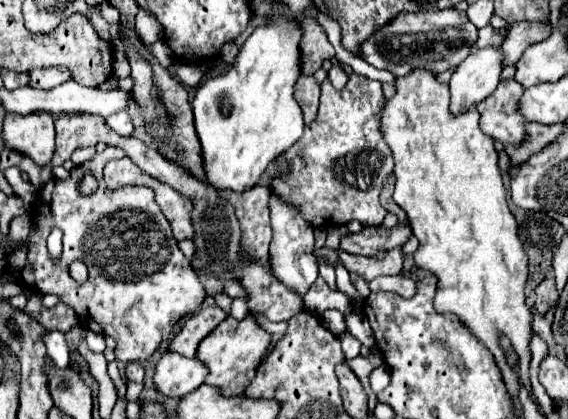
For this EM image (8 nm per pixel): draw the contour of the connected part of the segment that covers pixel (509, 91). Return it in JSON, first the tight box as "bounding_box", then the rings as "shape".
{"bounding_box":[476,80,526,144],"shape":[[[502,80],[498,88],[476,106],[480,112],[480,130],[502,144],[522,144],[526,140],[526,122],[518,112],[522,92],[524,88],[516,80]]]}

